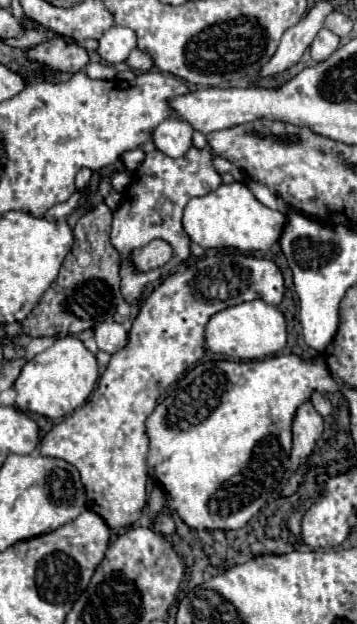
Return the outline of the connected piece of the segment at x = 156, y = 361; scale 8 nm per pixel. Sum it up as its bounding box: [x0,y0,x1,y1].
[39,250,283,530]

